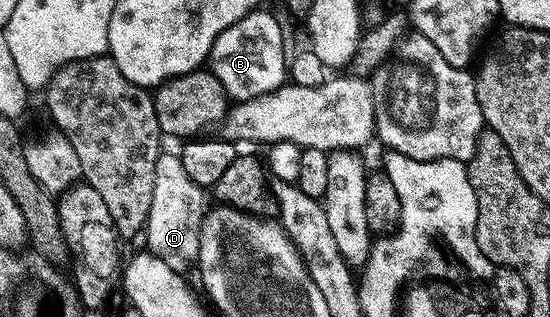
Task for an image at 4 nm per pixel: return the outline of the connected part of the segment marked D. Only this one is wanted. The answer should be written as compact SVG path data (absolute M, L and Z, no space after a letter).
M161 153L155 161L154 189L151 196L151 207L143 230L143 239L147 246L148 254L159 257L163 265L171 265L171 269L185 273L188 267L192 268L199 257L199 233L201 232L201 220L207 210L205 203L206 188L195 185L191 176L183 170L183 161L180 154Z

